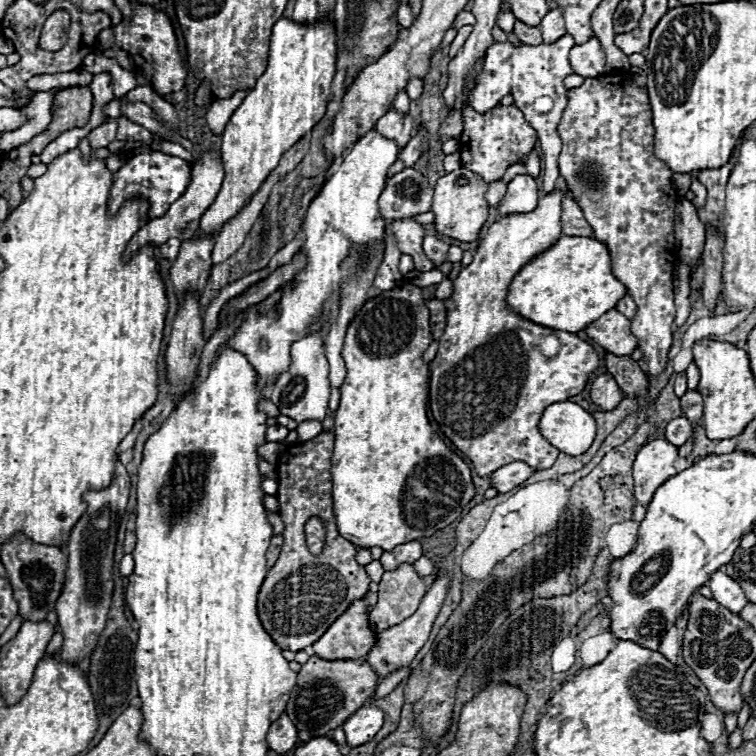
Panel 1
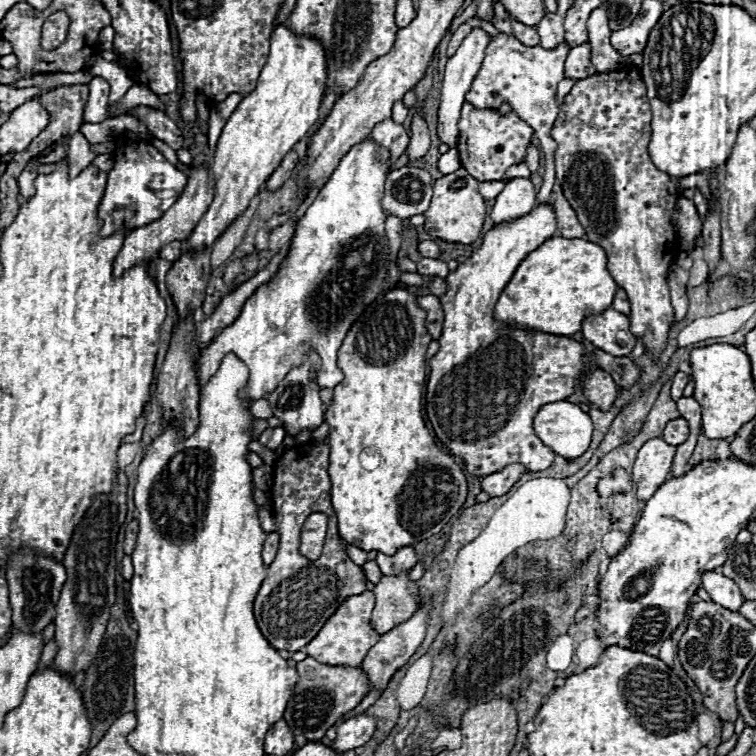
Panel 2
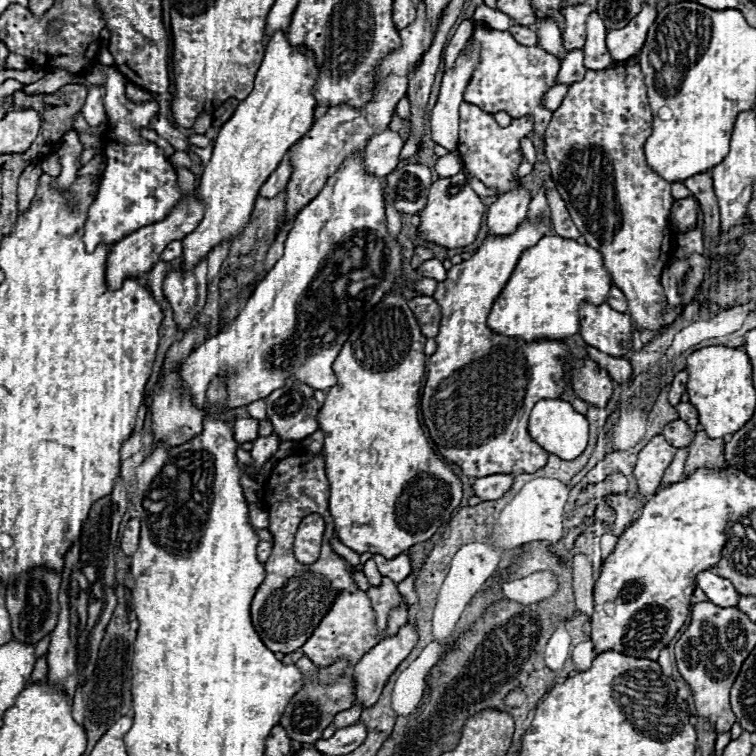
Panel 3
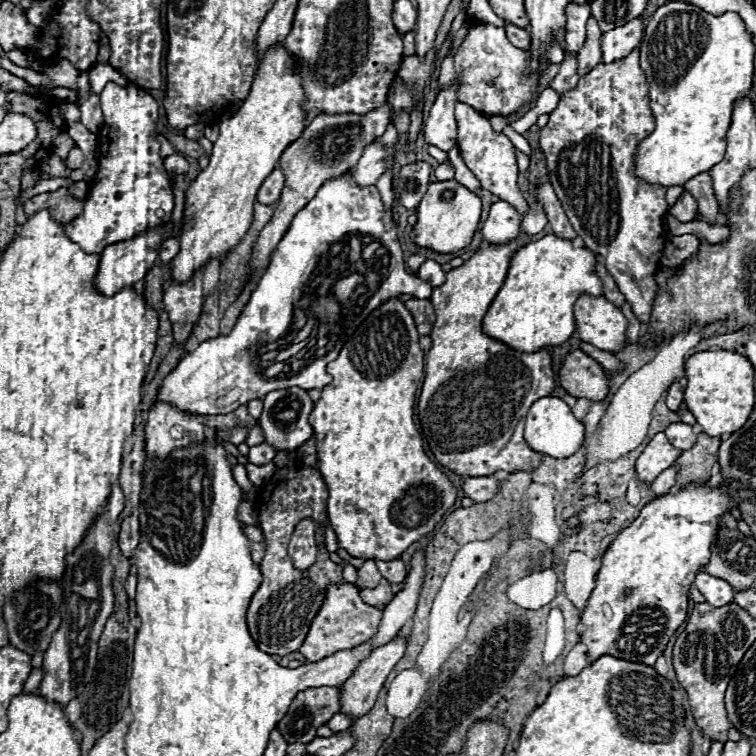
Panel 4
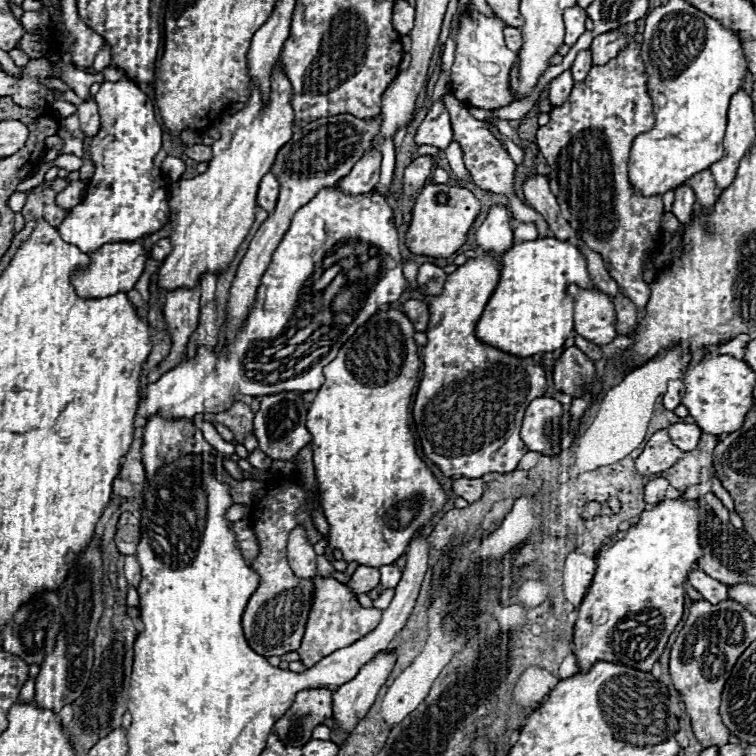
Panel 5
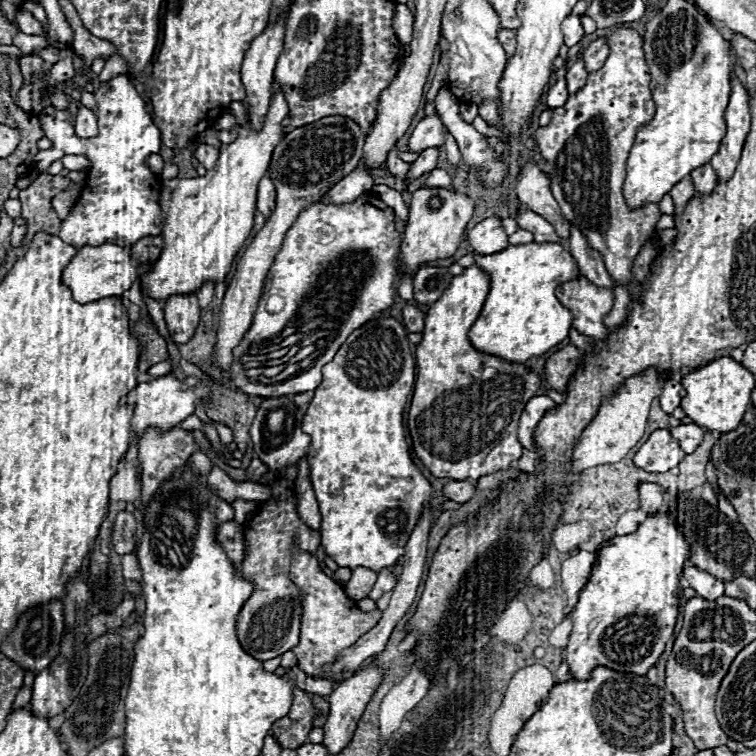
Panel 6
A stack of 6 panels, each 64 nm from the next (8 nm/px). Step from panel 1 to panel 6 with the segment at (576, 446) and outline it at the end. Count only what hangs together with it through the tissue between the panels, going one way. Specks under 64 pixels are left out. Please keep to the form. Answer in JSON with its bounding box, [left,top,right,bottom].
[518,396,558,450]

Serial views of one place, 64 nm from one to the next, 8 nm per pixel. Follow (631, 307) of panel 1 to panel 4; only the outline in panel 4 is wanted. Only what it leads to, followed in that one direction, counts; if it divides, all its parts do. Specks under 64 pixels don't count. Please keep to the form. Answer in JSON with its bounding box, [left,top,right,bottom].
[596,256,624,306]

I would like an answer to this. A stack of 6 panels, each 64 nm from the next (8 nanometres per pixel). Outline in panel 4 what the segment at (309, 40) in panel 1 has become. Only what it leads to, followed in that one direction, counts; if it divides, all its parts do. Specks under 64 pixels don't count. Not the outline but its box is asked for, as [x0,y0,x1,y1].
[170,46,304,282]

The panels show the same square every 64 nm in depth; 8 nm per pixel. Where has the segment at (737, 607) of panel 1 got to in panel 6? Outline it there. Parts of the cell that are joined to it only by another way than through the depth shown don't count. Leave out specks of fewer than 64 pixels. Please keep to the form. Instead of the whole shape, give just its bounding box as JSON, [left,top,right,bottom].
[682,566,724,600]

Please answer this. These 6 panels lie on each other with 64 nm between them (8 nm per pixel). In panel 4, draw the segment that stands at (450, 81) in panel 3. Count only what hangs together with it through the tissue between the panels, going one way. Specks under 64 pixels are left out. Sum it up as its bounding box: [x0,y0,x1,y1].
[424,82,458,152]

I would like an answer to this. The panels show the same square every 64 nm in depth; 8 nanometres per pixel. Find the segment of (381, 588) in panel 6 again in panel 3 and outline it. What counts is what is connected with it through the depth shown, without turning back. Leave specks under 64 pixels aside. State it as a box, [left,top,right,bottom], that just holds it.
[374,554,412,582]

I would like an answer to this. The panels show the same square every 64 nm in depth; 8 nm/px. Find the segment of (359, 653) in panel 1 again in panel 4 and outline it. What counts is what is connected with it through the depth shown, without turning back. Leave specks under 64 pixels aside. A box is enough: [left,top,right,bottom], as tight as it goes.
[300,584,382,662]

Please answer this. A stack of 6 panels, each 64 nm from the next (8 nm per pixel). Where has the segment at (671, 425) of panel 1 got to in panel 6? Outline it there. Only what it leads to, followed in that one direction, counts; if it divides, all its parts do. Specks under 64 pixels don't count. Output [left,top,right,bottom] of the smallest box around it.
[672,424,706,454]

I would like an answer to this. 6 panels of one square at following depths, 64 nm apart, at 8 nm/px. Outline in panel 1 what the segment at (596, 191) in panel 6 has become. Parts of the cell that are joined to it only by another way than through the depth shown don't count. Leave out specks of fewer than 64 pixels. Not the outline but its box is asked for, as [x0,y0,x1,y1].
[556,72,678,374]

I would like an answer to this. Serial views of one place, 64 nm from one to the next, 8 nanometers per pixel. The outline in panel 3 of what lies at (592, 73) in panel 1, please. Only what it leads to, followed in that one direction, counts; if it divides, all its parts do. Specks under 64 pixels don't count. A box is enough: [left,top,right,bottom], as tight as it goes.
[556,50,586,86]

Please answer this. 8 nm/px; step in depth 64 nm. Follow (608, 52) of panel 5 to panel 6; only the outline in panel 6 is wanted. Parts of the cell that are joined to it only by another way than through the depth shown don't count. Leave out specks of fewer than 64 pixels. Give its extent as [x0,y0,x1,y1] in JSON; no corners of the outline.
[582,38,610,72]

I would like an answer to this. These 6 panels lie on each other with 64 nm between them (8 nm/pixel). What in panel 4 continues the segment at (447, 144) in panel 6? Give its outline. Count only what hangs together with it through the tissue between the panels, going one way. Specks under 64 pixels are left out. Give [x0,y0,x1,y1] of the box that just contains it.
[448,146,480,190]

